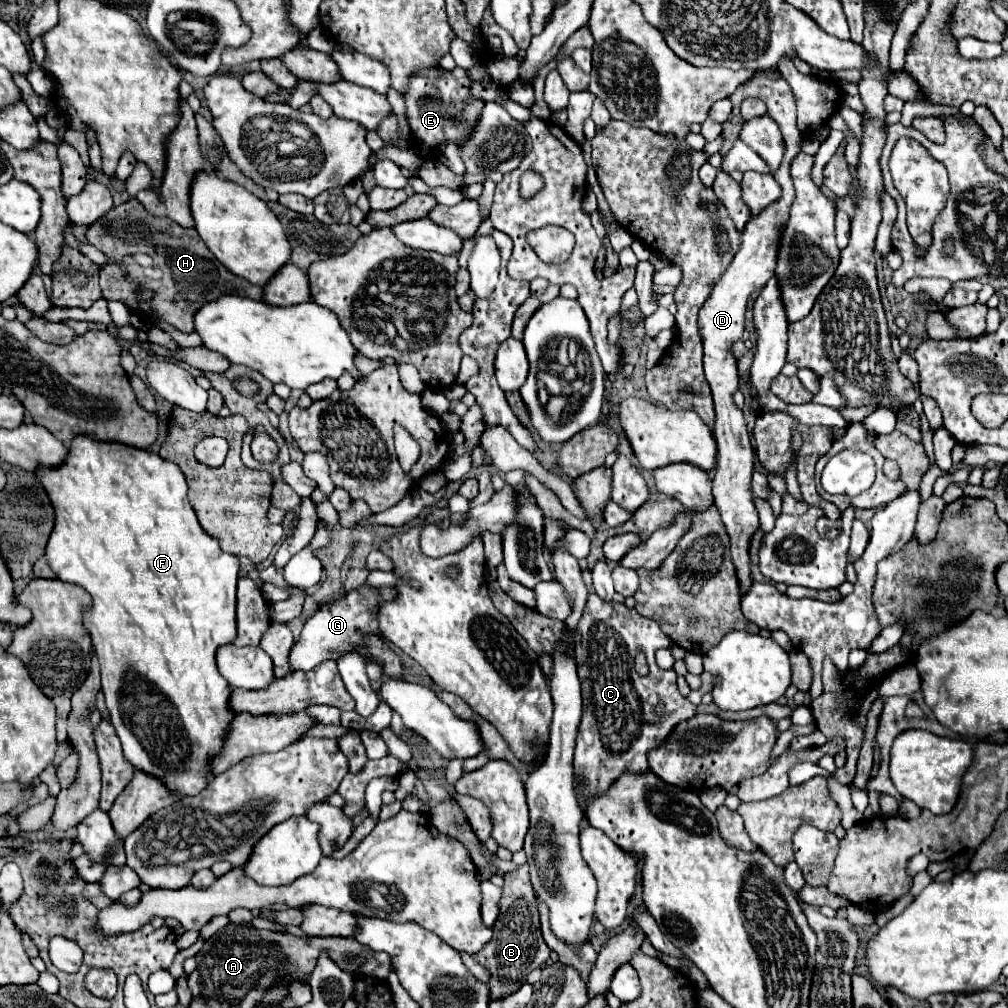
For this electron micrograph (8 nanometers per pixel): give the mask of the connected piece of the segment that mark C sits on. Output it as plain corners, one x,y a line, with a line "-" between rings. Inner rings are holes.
589,594
583,618
579,622
579,630
575,634
575,658
583,688
583,716
575,746
575,780
583,780
591,792
605,790
607,786
611,786
615,776
619,776
623,770
649,770
647,750
659,746
663,738
667,738
671,726
679,724
679,720
695,716
697,708
679,694
675,670
661,670
655,664
655,652
659,648
669,646
671,640
661,632
659,624
651,618
641,616
635,608
627,608
621,602
605,602
597,594
-
637,652
643,652
647,658
647,676
639,676
635,670

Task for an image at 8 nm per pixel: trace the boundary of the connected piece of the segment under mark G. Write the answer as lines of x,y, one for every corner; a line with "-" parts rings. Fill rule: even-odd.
361,586
357,590
347,592
343,598
323,606
315,616
311,616
303,630
299,640
293,644
291,652
289,652
289,664
293,670
311,670
315,668
319,662
331,658
335,660
335,654
339,654
339,650
355,650
357,644
361,644
363,634
377,634
377,606
381,600
391,600
395,598
395,588
387,586
387,588
371,588
371,586

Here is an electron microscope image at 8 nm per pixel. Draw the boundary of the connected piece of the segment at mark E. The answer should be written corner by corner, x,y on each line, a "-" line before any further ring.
421,68
409,76
407,90
401,94
407,106
407,122
411,142
409,146
417,148
423,160
437,160
437,154
447,142
461,146
471,130
479,122
479,114
485,106
481,98
473,96
473,80
463,68

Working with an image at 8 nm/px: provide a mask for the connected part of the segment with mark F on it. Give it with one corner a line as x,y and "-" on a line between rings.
81,436
81,440
73,440
69,444
65,460
55,468
39,466
35,470
35,478
43,484
53,512
55,512
55,526
51,530
45,556
51,570
57,574
59,580
81,584
89,594
93,604
83,610
83,626
91,636
93,650
101,664
101,688
105,694
107,710
111,714
111,724
123,744
125,758
139,770
161,778
167,788
175,790
183,796
195,796
209,784
207,762
213,754
221,750
221,742
231,722
233,714
227,708
231,686
219,674
215,664
215,650
223,644
235,640
235,588
237,588
237,574
239,574
239,558
235,554
227,554
219,548
219,542
211,538
197,522
197,516
187,500
187,480
181,468
175,462
163,460
159,454
151,450
141,450
135,446
123,446
121,442
103,442
91,436

